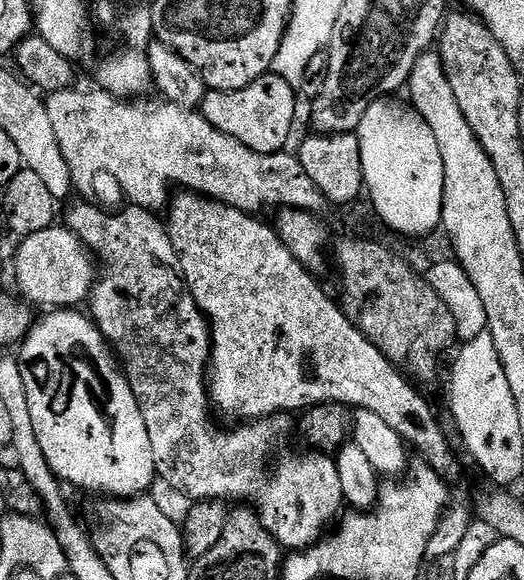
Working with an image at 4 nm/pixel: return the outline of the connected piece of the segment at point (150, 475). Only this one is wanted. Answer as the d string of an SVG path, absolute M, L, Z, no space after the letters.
M55 309L43 320L32 326L30 333L17 347L17 358L21 369L21 378L25 381L25 397L29 399L29 417L33 417L33 433L37 433L37 445L49 465L49 469L64 484L72 483L83 491L100 491L100 496L114 497L121 500L129 500L139 496L151 487L151 479L156 478L155 462L153 461L153 445L149 445L149 433L145 429L145 419L141 417L141 409L137 405L137 399L133 389L129 385L126 375L121 370L121 364L113 354L110 343L103 338L98 327L86 314L82 315L79 309Z

